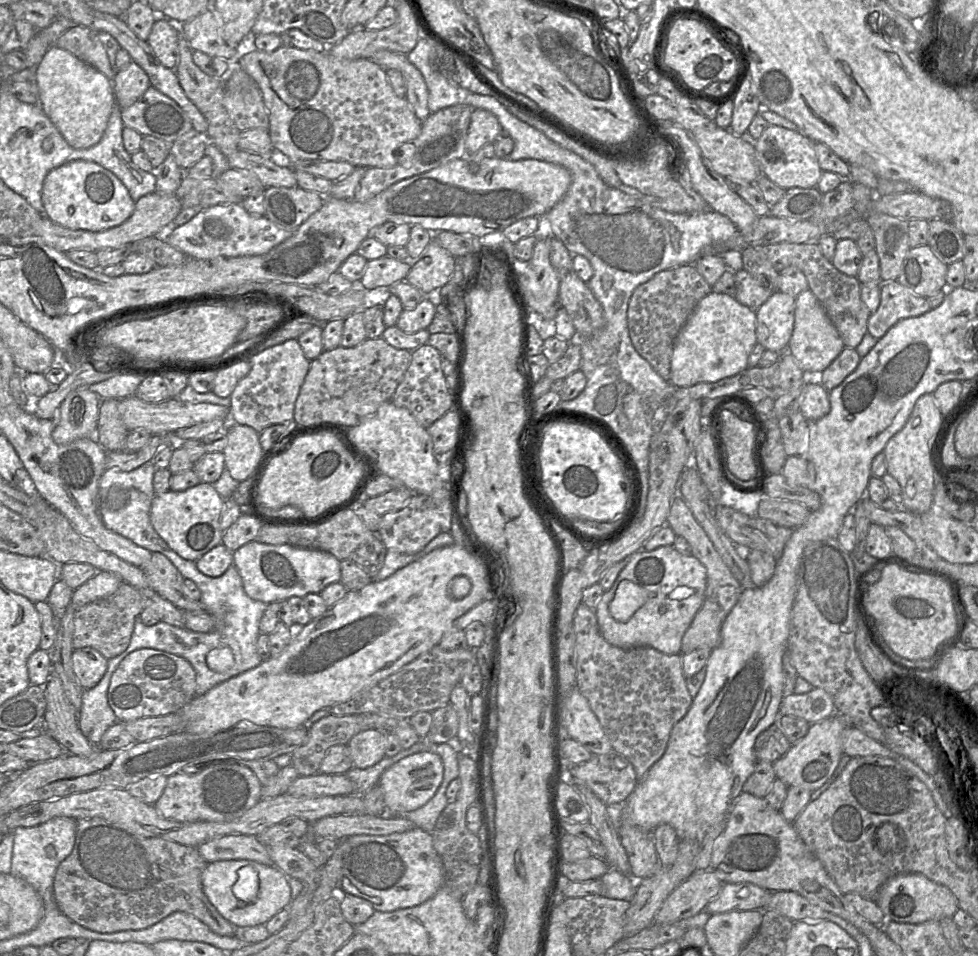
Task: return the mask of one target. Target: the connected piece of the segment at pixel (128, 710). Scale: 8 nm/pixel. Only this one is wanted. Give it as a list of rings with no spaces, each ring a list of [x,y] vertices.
[[[151,648],[129,653],[111,677],[107,698],[117,720],[132,722],[146,717],[178,713],[195,696],[196,673],[183,657]]]

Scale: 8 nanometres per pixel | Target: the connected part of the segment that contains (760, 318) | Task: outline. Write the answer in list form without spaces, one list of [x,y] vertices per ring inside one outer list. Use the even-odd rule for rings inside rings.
[[[774,291],[756,311],[757,342],[766,350],[787,352],[794,330],[796,298]]]

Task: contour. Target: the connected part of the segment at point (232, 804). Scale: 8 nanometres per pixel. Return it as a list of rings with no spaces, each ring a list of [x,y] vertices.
[[[229,761],[204,765],[197,773],[180,771],[167,778],[167,785],[154,807],[158,813],[177,822],[229,822],[241,817],[261,799],[262,785],[247,767]]]

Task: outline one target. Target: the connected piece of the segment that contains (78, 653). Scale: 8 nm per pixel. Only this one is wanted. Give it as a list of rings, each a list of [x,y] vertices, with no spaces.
[[[91,647],[73,650],[71,660],[73,671],[84,690],[95,687],[107,670],[108,659]]]

